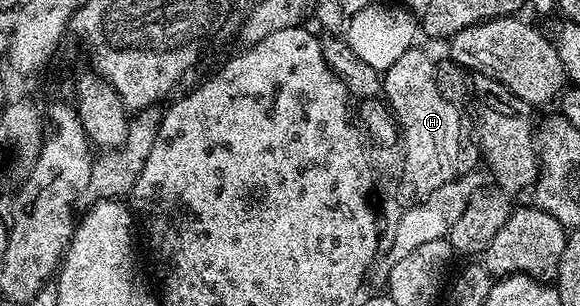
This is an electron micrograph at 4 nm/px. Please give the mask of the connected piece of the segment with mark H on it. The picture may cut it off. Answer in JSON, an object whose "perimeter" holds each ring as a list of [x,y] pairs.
{"perimeter":[[[415,47],[404,51],[392,67],[384,70],[381,78],[384,100],[401,126],[406,149],[401,196],[411,197],[409,200],[414,203],[432,195],[436,187],[455,180],[459,172],[458,156],[462,153],[462,117],[434,74],[435,64],[435,58],[430,58],[421,47]]]}

